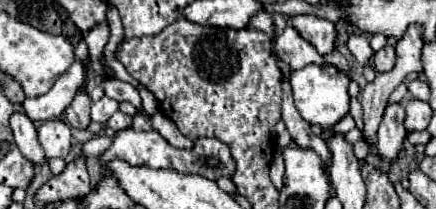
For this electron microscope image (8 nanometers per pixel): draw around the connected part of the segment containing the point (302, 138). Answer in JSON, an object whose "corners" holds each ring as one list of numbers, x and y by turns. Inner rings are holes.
{"corners":[[283,79,283,123,285,123,291,139,297,143,297,147,313,149,319,155,319,159,323,159,323,169,327,171,327,167,331,163,331,151,327,151,327,145,323,139,319,139,317,135,311,133,309,123,303,121,303,117,295,109,289,79]]}

